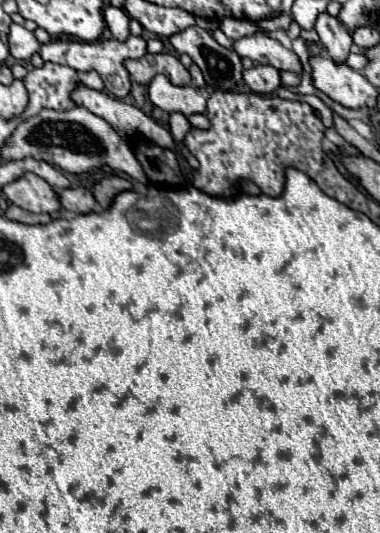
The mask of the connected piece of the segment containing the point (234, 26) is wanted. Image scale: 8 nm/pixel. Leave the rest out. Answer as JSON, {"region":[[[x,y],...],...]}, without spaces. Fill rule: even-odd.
{"region":[[[226,18],[220,22],[220,28],[222,32],[236,40],[236,38],[242,38],[242,36],[248,36],[248,34],[254,34],[256,30],[260,30],[254,22],[248,22],[248,20],[238,20],[238,18]]]}

